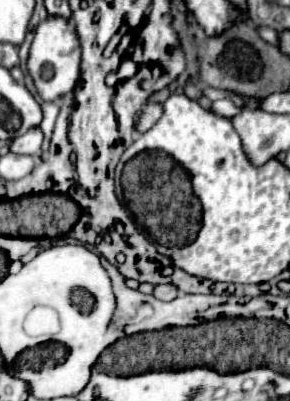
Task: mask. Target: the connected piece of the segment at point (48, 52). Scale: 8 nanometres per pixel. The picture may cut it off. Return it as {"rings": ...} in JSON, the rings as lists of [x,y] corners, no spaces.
{"rings":[[[48,17],[36,27],[26,65],[28,73],[32,75],[34,87],[44,101],[56,101],[58,97],[64,97],[74,89],[80,75],[80,41],[66,19]]]}

